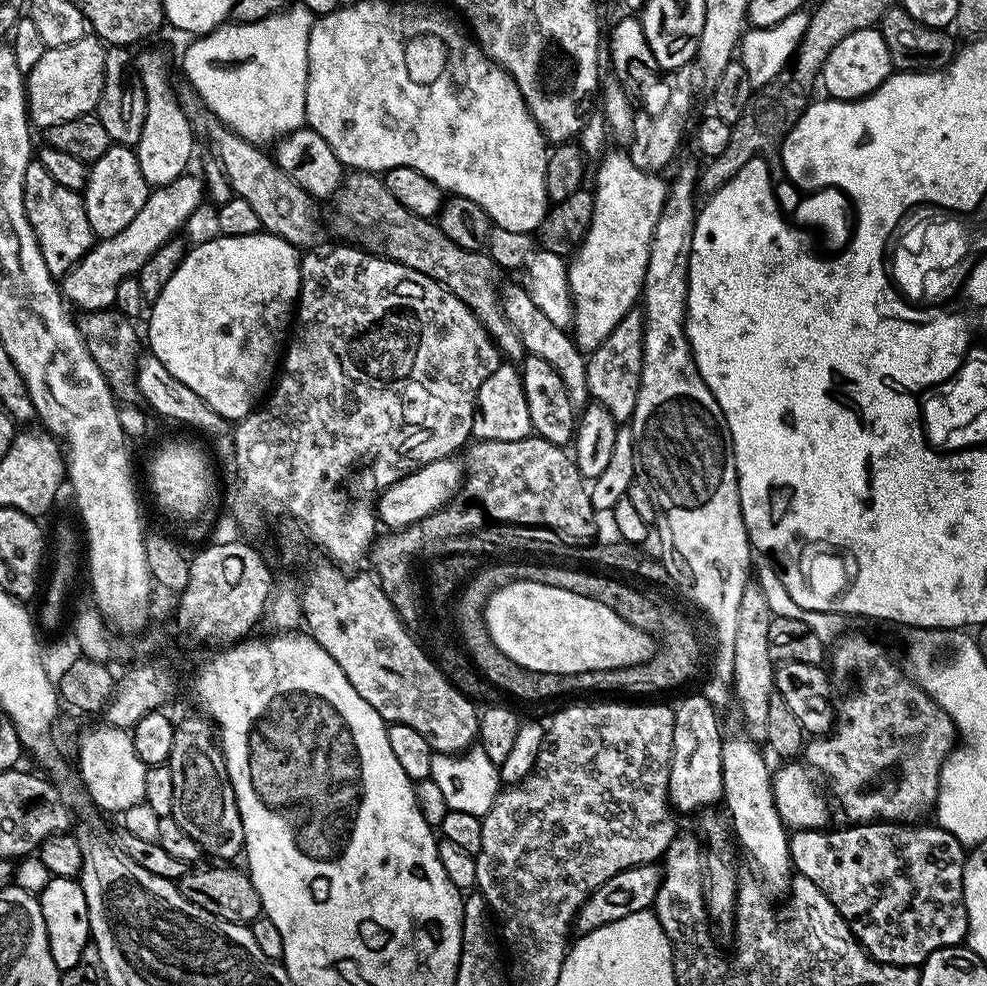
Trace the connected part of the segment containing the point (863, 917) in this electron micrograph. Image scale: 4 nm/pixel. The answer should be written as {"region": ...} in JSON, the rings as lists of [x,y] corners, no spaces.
{"region":[[[869,822],[867,824],[853,823],[848,826],[845,832],[828,832],[829,830],[813,830],[801,828],[793,831],[788,837],[790,846],[790,858],[793,869],[799,875],[810,878],[822,891],[834,902],[838,914],[848,927],[851,928],[856,940],[873,960],[879,964],[899,964],[901,968],[910,968],[923,965],[930,954],[939,948],[954,948],[963,945],[968,939],[968,915],[966,914],[966,902],[964,901],[964,861],[966,859],[965,845],[954,838],[945,828],[931,826],[932,828],[907,828],[909,825],[904,822]]]}

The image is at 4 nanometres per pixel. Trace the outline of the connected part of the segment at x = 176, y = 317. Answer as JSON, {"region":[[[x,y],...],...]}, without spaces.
{"region":[[[263,230],[256,232],[253,236],[217,235],[215,239],[204,240],[197,248],[192,248],[189,252],[187,249],[183,253],[178,270],[174,270],[174,278],[166,282],[166,290],[162,290],[162,294],[158,294],[158,298],[150,306],[146,344],[147,347],[148,344],[152,347],[149,348],[151,355],[156,356],[158,362],[162,362],[162,366],[166,366],[166,370],[170,370],[170,374],[174,374],[178,382],[182,382],[182,386],[190,386],[190,390],[194,390],[194,394],[198,394],[198,398],[202,398],[202,402],[210,406],[210,410],[217,412],[226,422],[232,422],[232,420],[239,422],[248,419],[249,414],[257,407],[256,399],[260,395],[263,397],[273,387],[274,377],[277,375],[278,365],[282,360],[282,349],[285,347],[286,337],[289,335],[290,325],[294,320],[294,309],[300,298],[301,253],[296,245],[277,236],[269,236]]]}

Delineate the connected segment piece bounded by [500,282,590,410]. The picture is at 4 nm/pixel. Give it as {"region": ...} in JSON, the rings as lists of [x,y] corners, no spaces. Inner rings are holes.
{"region":[[[505,283],[500,290],[500,305],[510,322],[510,326],[514,326],[525,353],[542,358],[545,362],[550,362],[550,366],[554,366],[554,370],[558,370],[558,378],[562,378],[562,386],[566,386],[566,394],[570,394],[573,408],[583,409],[590,400],[588,383],[586,382],[588,361],[585,353],[581,352],[580,347],[576,345],[575,339],[565,329],[550,322],[542,310],[538,310],[523,283]]]}

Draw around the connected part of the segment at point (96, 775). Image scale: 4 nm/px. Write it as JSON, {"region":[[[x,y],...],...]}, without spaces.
{"region":[[[101,722],[80,736],[80,780],[89,798],[104,812],[122,814],[130,806],[144,803],[148,767],[134,750],[131,731]]]}

